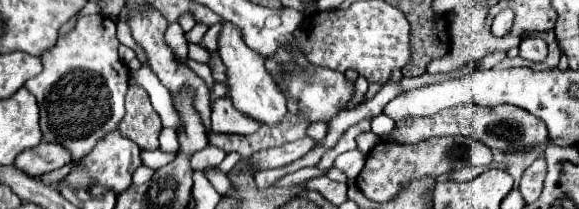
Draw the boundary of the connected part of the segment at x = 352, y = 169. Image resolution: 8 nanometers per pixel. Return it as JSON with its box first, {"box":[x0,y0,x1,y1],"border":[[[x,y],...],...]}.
{"box":[334,149,366,181],"border":[[[354,149],[354,151],[342,153],[342,155],[334,161],[334,167],[342,169],[342,171],[348,175],[348,179],[354,181],[354,179],[358,177],[358,173],[362,171],[364,161],[366,161],[366,155],[364,155],[360,149]]]}

